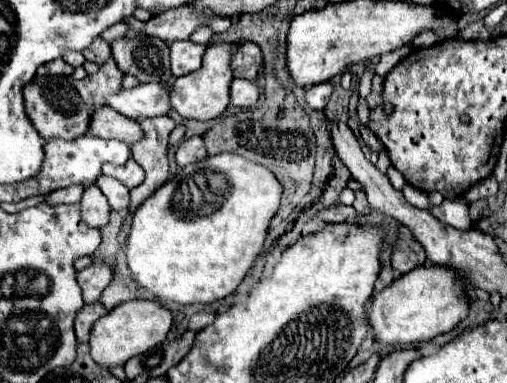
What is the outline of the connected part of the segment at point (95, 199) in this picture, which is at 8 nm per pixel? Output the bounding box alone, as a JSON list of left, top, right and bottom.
[79,185,111,229]

